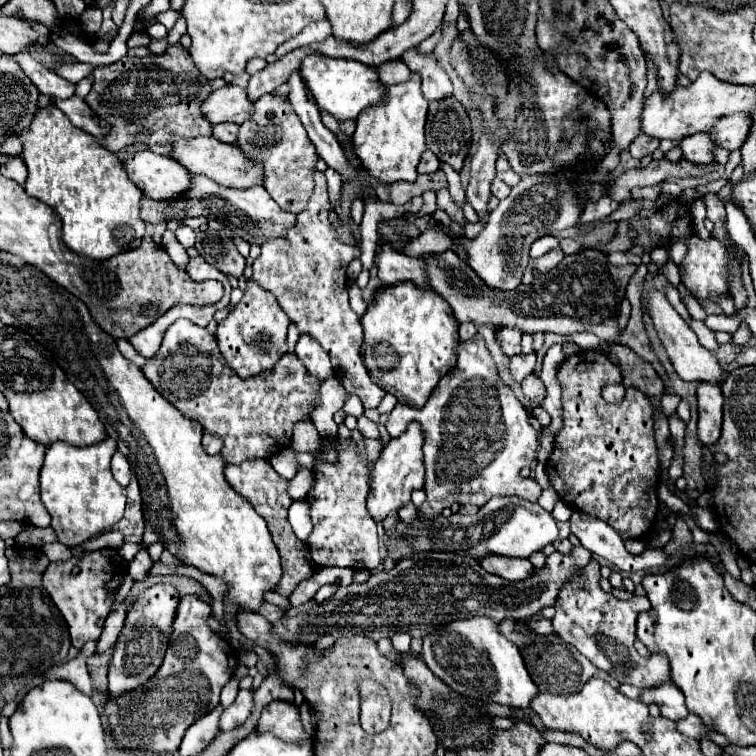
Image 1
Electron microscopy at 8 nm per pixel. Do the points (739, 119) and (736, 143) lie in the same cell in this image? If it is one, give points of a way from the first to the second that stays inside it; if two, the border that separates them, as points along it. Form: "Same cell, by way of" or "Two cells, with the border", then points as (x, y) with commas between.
Same cell, by way of (735, 131)

